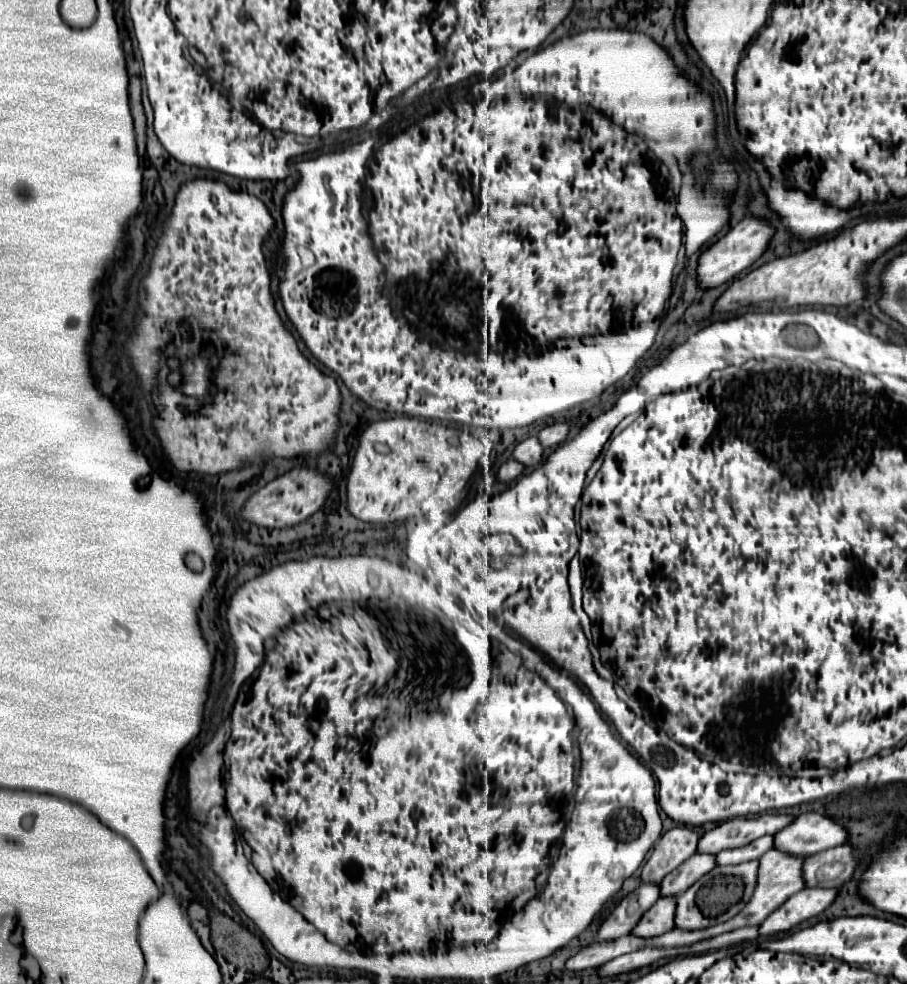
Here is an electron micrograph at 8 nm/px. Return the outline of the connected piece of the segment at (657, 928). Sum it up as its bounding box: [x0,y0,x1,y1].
[631,898,675,938]

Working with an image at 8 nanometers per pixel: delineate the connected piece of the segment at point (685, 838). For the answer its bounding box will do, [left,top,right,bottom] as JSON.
[641,826,699,884]

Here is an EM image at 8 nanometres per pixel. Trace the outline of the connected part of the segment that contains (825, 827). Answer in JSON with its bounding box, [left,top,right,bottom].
[773,814,847,858]

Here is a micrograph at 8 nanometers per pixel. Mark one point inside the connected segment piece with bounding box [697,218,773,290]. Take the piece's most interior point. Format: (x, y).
(737, 250)

